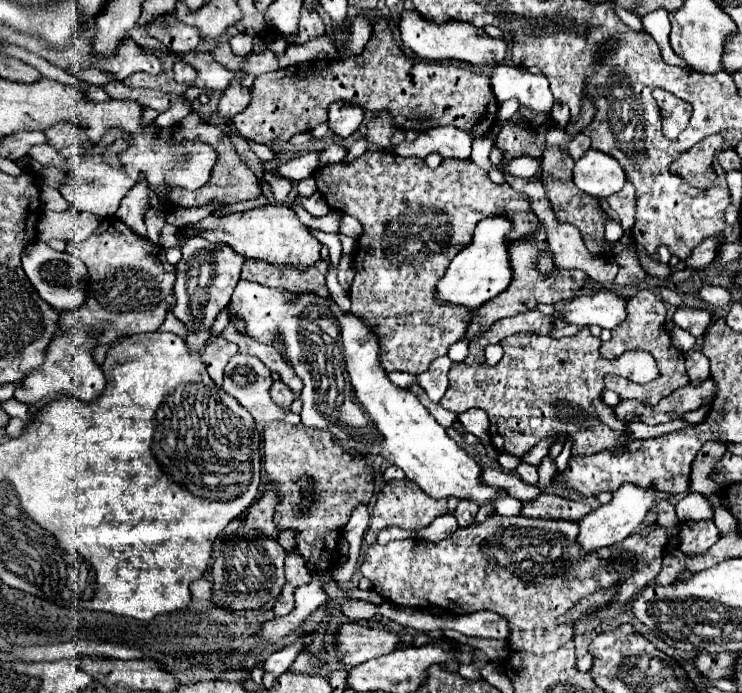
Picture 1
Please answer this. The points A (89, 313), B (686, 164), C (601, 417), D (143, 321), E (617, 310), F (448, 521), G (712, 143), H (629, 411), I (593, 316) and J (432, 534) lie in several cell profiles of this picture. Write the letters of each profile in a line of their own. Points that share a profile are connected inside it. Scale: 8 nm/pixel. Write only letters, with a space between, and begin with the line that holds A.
A D
B G
C
E I
F J
H

